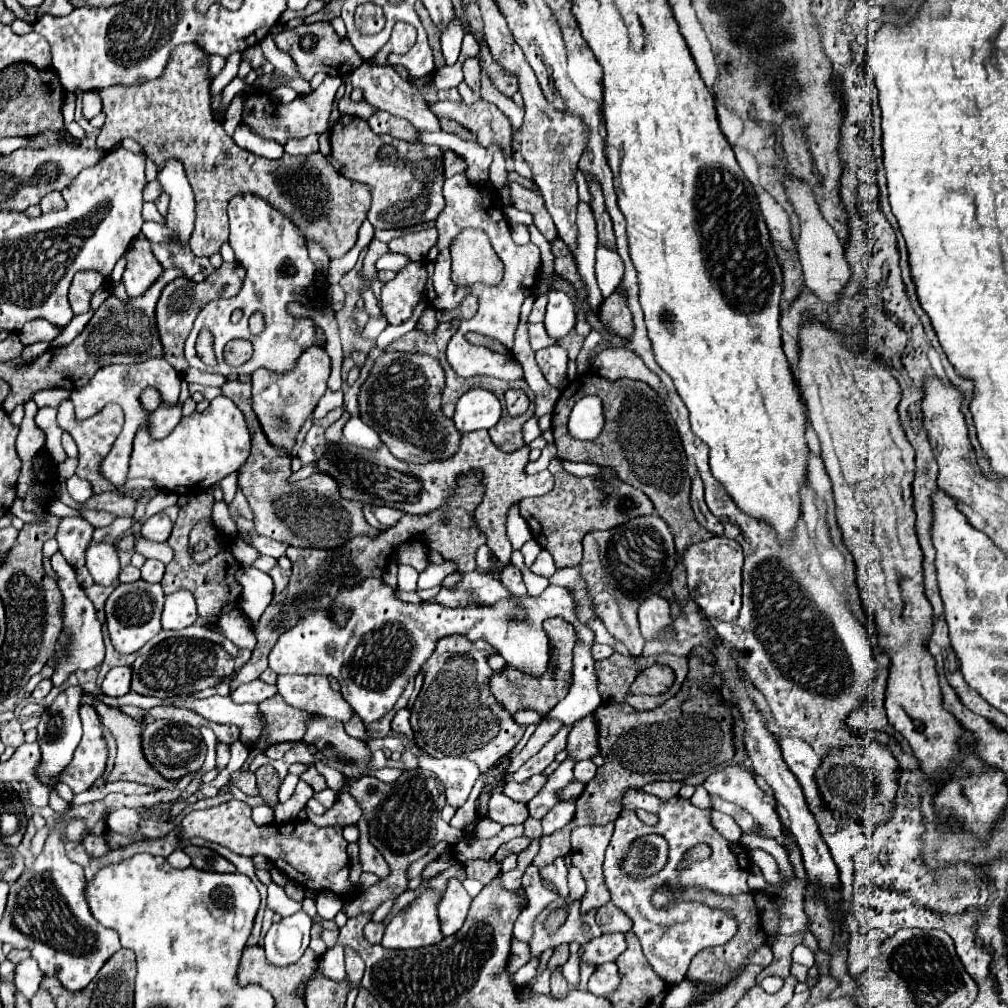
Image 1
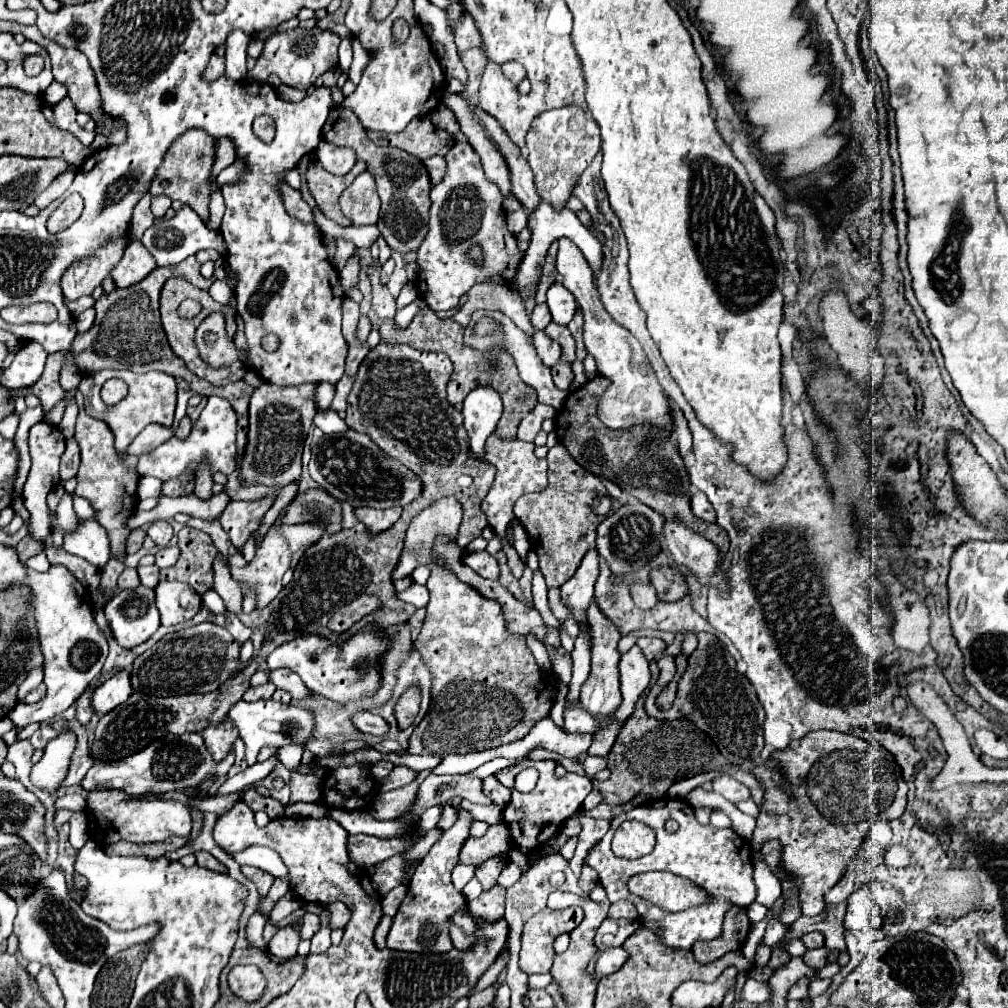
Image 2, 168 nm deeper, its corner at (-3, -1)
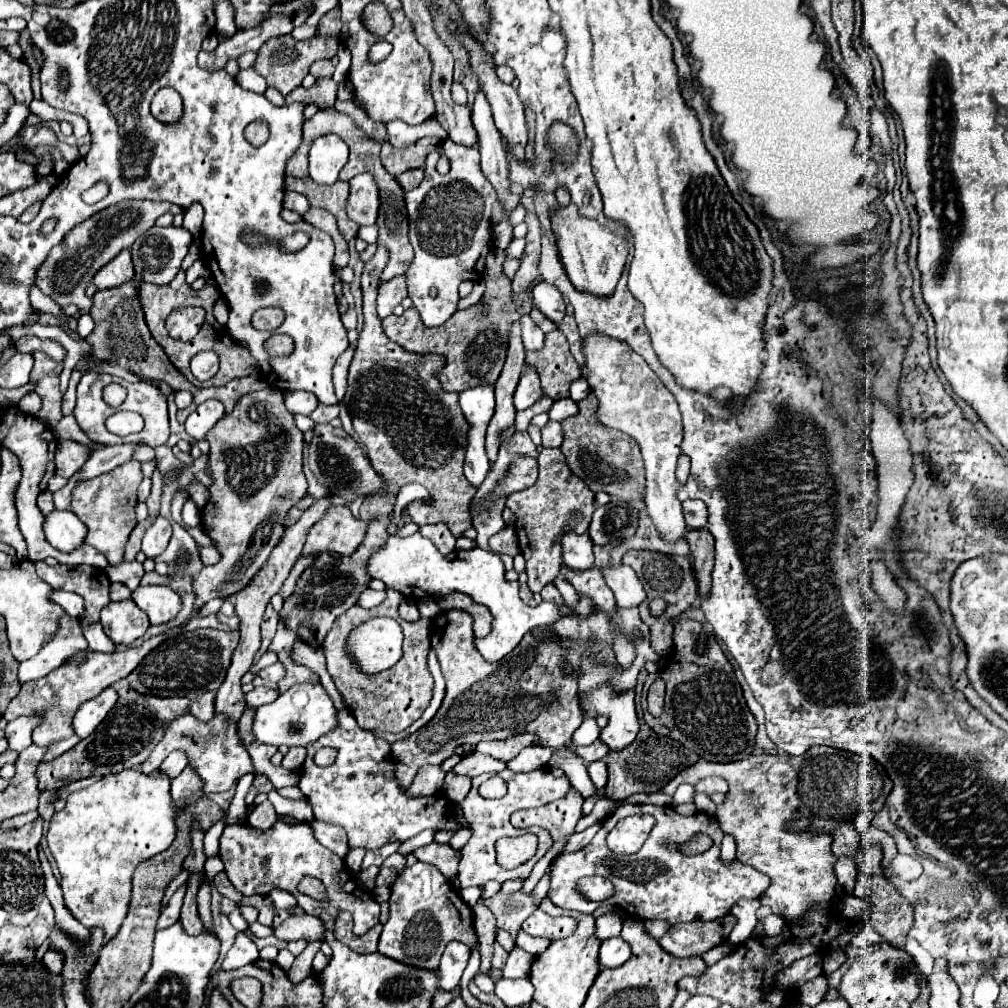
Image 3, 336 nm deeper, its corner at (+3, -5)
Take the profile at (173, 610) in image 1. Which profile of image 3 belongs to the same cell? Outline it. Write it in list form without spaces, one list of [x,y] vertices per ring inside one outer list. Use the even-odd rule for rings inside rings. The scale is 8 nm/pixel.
[[[138,586],[132,600],[148,614],[150,624],[164,624],[180,610],[180,596],[168,586]]]

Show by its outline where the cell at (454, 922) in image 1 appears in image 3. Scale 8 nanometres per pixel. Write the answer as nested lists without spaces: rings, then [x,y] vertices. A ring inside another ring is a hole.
[[[450,942],[442,954],[442,962],[438,968],[438,990],[444,992],[452,992],[462,978],[462,972],[468,964],[470,958],[470,950],[468,946],[460,944],[460,942]]]

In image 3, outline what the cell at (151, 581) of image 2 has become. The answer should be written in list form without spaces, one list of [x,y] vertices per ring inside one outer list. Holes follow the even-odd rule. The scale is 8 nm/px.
[[[120,562],[118,566],[108,566],[106,574],[110,582],[120,582],[126,584],[130,590],[136,590],[140,584],[140,578],[144,574],[144,568],[140,562]]]

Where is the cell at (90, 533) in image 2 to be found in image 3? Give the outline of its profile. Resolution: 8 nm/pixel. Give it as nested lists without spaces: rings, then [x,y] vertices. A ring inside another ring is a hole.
[[[52,510],[44,516],[46,540],[60,552],[70,552],[84,544],[86,528],[70,510]]]

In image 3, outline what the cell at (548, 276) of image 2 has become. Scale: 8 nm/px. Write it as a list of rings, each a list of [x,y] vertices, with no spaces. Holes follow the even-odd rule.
[[[492,248],[492,252],[486,258],[484,268],[484,280],[486,290],[482,300],[468,308],[458,310],[448,322],[436,328],[424,326],[420,320],[420,314],[416,308],[406,310],[402,316],[388,316],[382,322],[384,334],[402,346],[408,352],[414,354],[442,354],[446,364],[440,372],[436,372],[436,378],[440,380],[442,388],[446,392],[464,392],[478,384],[494,384],[496,378],[502,372],[506,350],[508,350],[508,330],[512,322],[516,322],[522,314],[530,314],[532,300],[530,294],[514,296],[510,290],[510,280],[502,274],[502,264],[506,260],[506,254],[500,252],[500,248]]]

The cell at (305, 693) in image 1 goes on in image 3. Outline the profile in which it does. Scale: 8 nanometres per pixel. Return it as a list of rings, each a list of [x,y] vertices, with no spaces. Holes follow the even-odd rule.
[[[276,662],[276,664],[272,664],[272,666],[264,668],[264,670],[260,670],[258,676],[266,678],[266,680],[270,680],[270,682],[278,682],[278,680],[284,676],[284,666],[282,666],[280,662]]]

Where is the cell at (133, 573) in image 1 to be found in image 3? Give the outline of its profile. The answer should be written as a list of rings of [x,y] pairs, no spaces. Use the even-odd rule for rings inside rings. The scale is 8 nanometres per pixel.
[[[110,584],[110,598],[112,598],[114,602],[128,600],[128,598],[130,598],[130,590],[128,590],[124,584]]]

